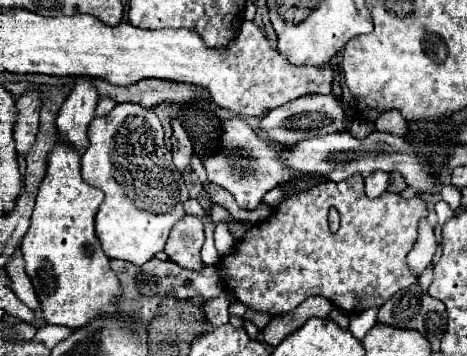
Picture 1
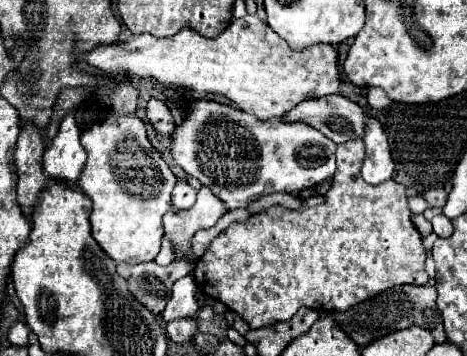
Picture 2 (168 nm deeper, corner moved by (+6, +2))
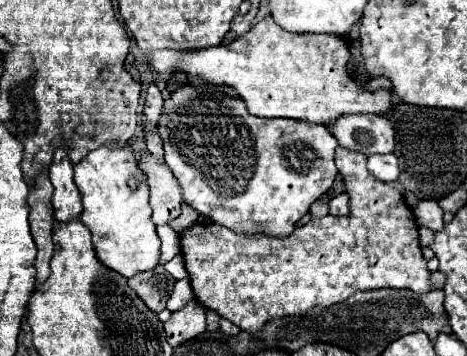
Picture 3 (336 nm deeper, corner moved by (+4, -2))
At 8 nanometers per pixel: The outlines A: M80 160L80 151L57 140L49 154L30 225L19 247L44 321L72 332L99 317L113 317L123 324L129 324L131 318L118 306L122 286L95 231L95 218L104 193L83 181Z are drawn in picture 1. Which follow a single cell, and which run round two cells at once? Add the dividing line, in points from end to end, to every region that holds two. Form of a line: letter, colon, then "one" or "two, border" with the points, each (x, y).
A: one

